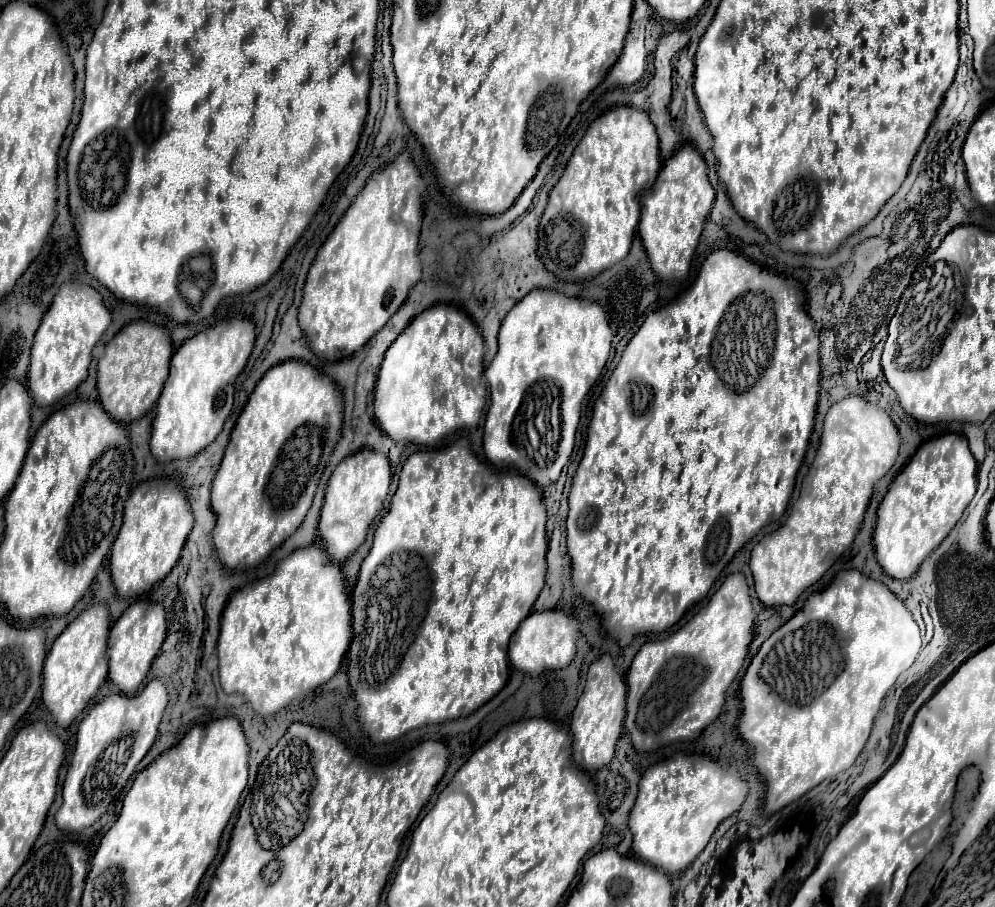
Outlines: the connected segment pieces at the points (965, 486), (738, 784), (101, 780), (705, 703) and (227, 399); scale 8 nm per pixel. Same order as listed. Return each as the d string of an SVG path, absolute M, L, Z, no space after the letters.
M946 434L924 442L884 494L874 530L878 564L892 578L910 578L924 558L948 536L976 494L978 462L962 434Z
M680 754L650 766L640 780L640 792L628 818L628 828L634 836L634 854L640 856L640 860L660 868L662 872L684 872L694 862L694 858L706 848L716 826L742 806L746 794L748 784L742 780L742 774L734 764L724 764L720 760L710 760L706 756Z
M154 678L134 696L112 694L98 702L78 726L78 742L64 782L64 802L56 812L56 826L66 832L90 828L110 806L116 794L126 786L138 762L150 750L164 708L168 704L166 686Z
M730 574L722 586L714 592L708 606L704 606L690 622L686 622L678 632L666 640L656 640L644 644L632 660L628 672L628 698L626 698L626 732L632 738L634 748L640 754L648 754L662 746L680 740L696 740L702 730L714 722L724 706L724 694L730 682L736 678L744 664L748 644L752 642L754 610L750 602L750 592L746 578L742 574Z
M230 318L196 334L176 350L152 422L150 452L158 462L192 458L216 440L232 410L234 382L248 362L254 340L256 332L252 322L246 318Z

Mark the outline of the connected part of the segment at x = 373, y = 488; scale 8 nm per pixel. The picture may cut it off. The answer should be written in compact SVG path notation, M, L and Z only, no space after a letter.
M360 450L344 458L332 472L326 488L324 506L320 512L318 534L328 550L328 560L340 564L348 560L366 540L368 528L378 512L384 508L384 500L390 490L390 464L388 458L374 450Z

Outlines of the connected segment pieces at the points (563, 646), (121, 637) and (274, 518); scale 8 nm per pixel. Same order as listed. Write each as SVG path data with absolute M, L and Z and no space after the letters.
M544 610L532 612L520 628L514 632L508 648L510 664L534 678L538 678L544 670L562 670L566 668L576 654L576 634L578 634L578 620L576 616L564 610Z
M138 600L134 602L120 620L112 626L108 638L108 662L110 674L108 678L126 694L134 694L144 682L154 656L158 654L162 642L166 638L166 612L162 604Z
M286 360L286 362L280 362L276 364L274 368L270 368L262 380L258 382L258 386L254 388L254 392L250 394L248 398L248 404L244 408L244 412L240 414L236 426L234 426L234 432L230 436L230 444L226 448L226 454L224 454L224 460L216 472L216 480L212 482L212 510L216 512L216 526L212 530L212 540L214 540L214 548L216 548L216 554L218 554L218 560L230 568L230 570L250 570L250 568L256 568L258 564L262 564L270 552L274 548L278 548L290 534L296 532L296 528L302 524L308 508L312 506L312 500L314 500L314 492L316 492L316 486L318 486L318 480L326 468L326 462L340 438L340 428L342 428L342 392L340 388L322 372L314 370L310 364L302 362L302 360Z

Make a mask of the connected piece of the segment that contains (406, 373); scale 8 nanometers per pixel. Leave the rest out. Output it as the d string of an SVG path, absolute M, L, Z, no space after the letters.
M434 304L418 314L388 348L374 388L374 416L396 442L434 446L446 434L480 422L488 388L482 386L484 340L462 310Z

